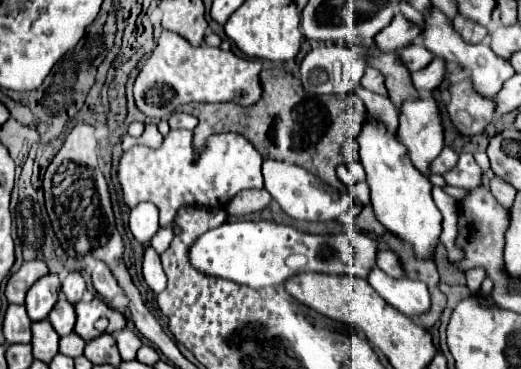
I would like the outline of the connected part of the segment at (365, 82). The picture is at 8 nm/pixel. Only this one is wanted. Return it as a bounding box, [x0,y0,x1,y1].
[362,67,386,95]

